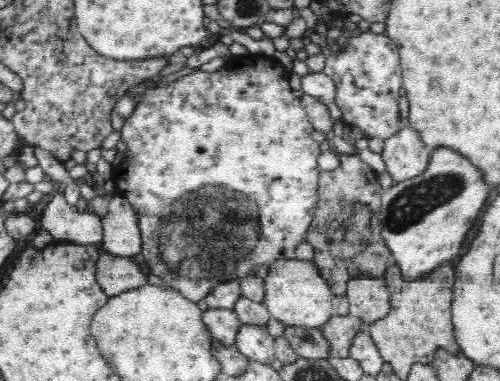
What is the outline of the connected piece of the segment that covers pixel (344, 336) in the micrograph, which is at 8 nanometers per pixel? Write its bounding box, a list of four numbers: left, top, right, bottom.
[321,314,367,358]

